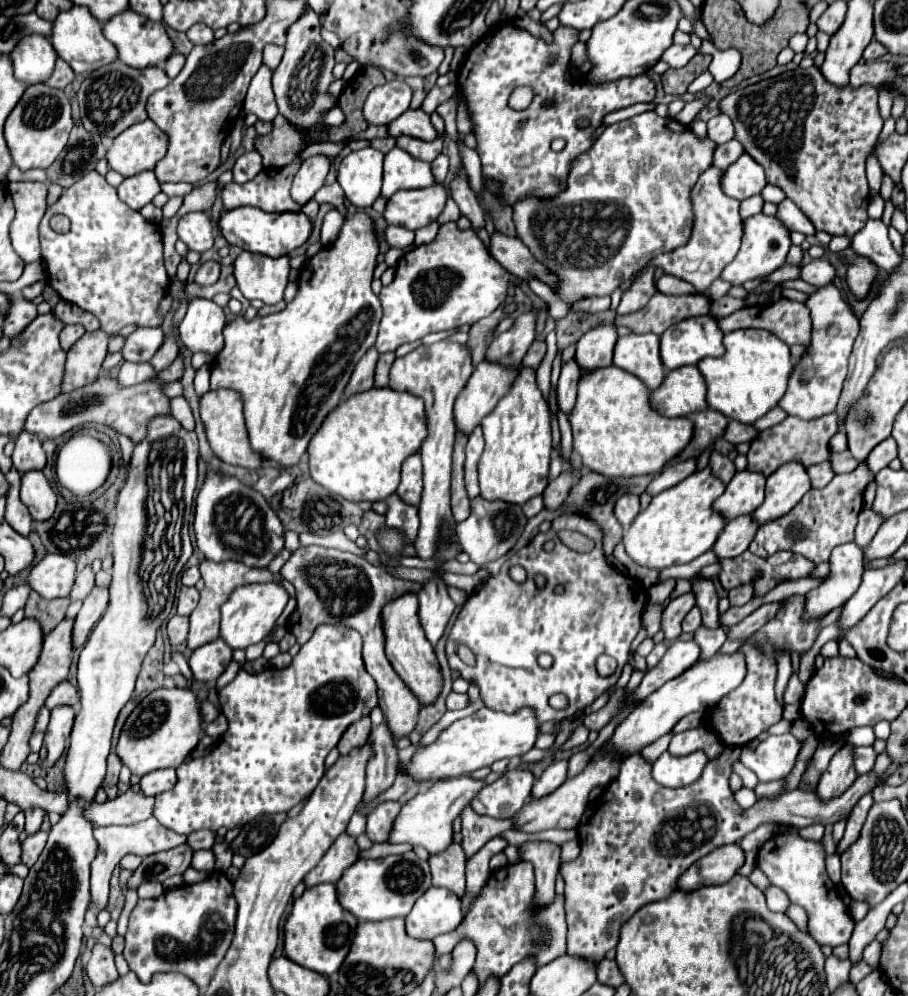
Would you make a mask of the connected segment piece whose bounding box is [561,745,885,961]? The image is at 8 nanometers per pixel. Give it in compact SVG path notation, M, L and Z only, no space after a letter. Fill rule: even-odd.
M725 747L723 753L715 759L711 759L701 777L679 789L667 789L653 781L651 777L651 765L641 755L631 755L623 761L621 773L611 785L603 789L587 807L585 815L579 821L577 835L581 845L581 855L561 865L561 875L565 879L565 913L567 913L567 953L579 955L585 959L601 961L609 949L613 949L619 941L619 929L623 923L627 923L635 911L639 911L643 905L661 901L667 895L675 891L677 877L687 871L695 861L711 853L713 849L727 845L727 843L739 843L747 833L757 829L761 823L777 823L777 825L791 825L791 827L807 827L813 823L821 825L833 825L837 821L849 819L855 803L875 789L879 783L885 781L881 773L869 771L865 775L859 775L855 783L839 797L833 797L829 801L823 801L817 793L795 789L791 793L781 795L777 801L759 801L755 807L743 811L739 805L735 805L733 793L729 789L729 777L731 777L731 765L739 761L741 747Z

